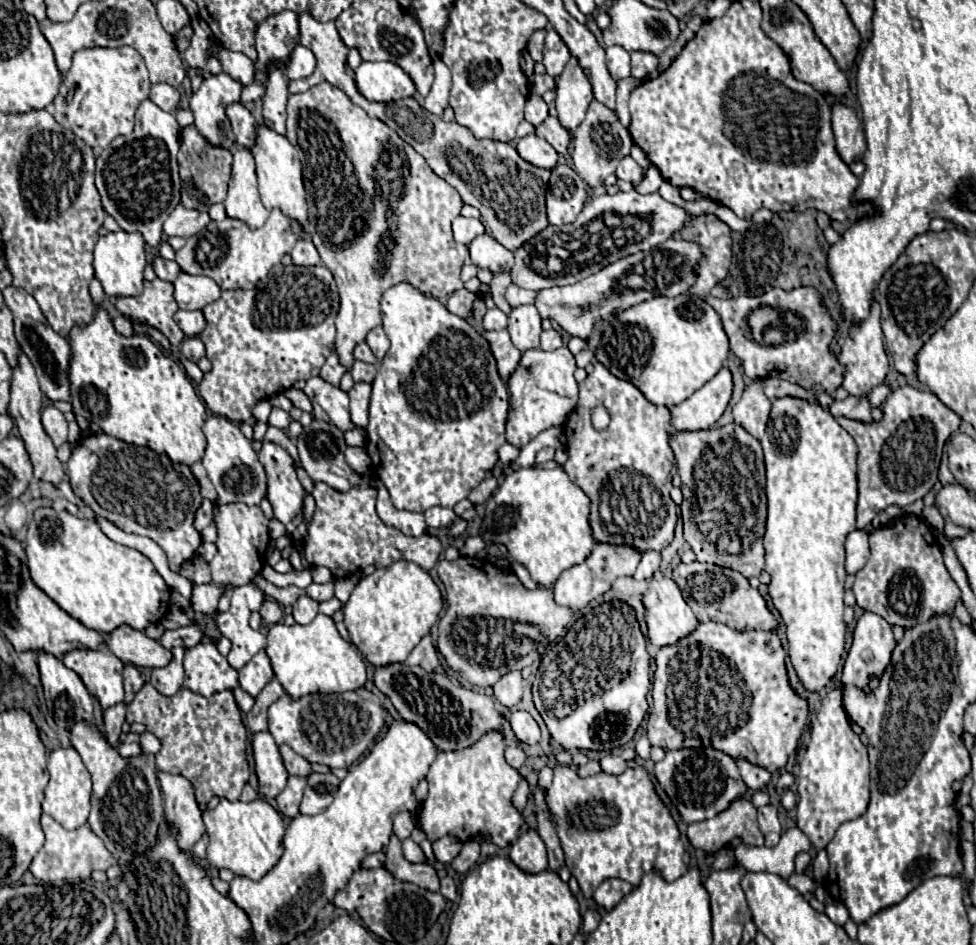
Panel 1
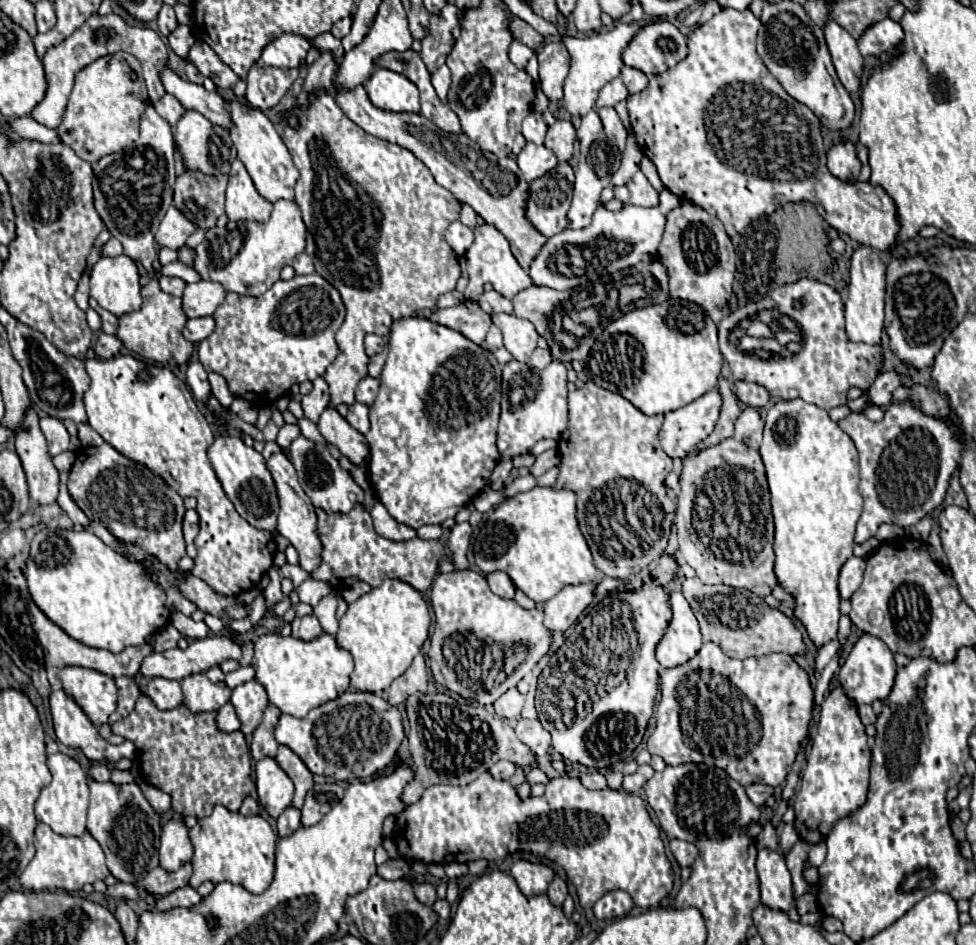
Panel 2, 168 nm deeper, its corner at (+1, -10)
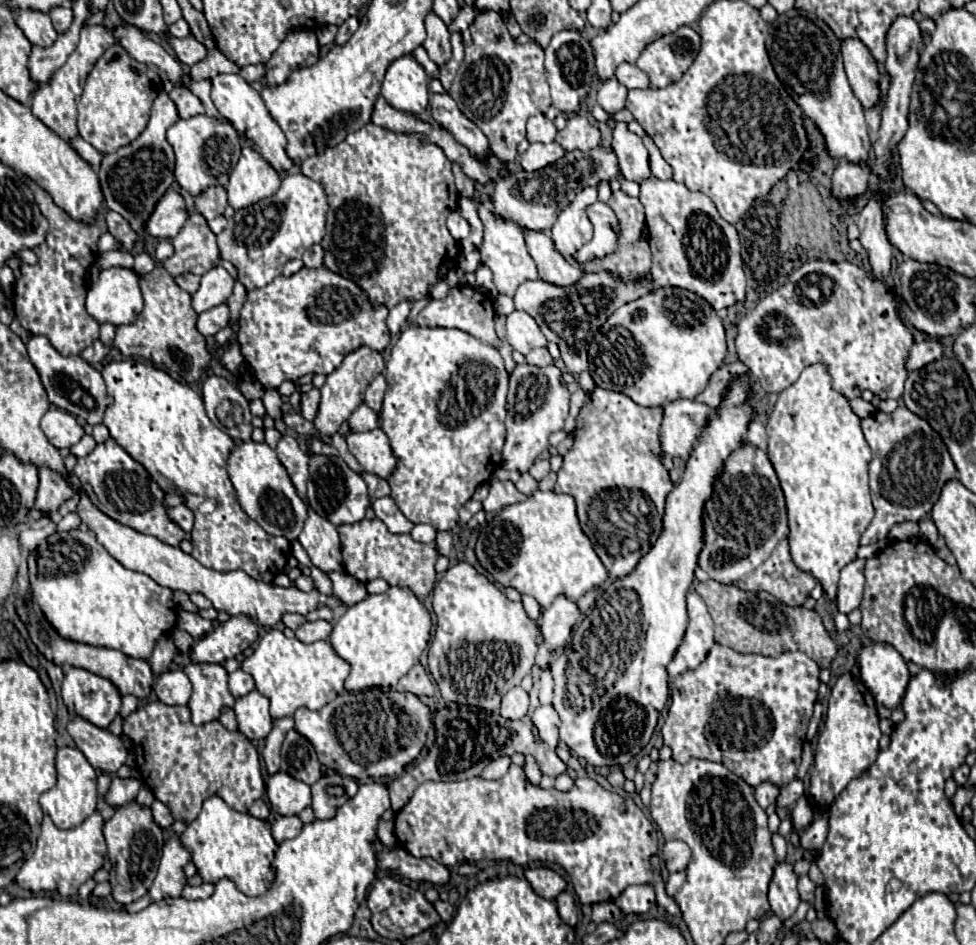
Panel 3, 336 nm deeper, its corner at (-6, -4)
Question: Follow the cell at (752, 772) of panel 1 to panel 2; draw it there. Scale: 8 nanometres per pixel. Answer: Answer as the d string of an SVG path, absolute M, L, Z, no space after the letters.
M750 784L750 786L746 788L748 798L750 798L756 806L762 806L762 804L772 796L773 792L774 788L766 786L766 784Z

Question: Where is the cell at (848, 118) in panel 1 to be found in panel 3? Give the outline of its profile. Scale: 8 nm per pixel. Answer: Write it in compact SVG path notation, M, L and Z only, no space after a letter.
M843 162L835 168L833 174L833 194L839 200L847 200L849 196L859 196L869 188L869 170L863 164Z

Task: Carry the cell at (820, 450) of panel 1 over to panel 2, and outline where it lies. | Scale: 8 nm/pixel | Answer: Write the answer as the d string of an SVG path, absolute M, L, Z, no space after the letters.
M794 400L776 402L766 414L764 440L760 444L760 456L766 466L768 486L772 494L772 514L776 524L776 576L784 590L796 600L794 614L802 620L810 640L816 646L824 646L836 638L840 618L838 574L842 564L852 556L856 522L862 514L862 496L858 492L858 452L852 438L830 420L828 412L820 406Z

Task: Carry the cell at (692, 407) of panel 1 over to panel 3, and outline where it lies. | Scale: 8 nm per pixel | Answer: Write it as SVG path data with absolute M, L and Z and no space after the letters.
M673 400L665 406L661 424L661 448L665 456L687 458L703 428L715 418L715 410L697 400Z

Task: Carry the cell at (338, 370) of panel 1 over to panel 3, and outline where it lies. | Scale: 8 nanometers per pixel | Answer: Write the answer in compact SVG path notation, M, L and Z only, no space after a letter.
M311 388L307 394L301 394L301 416L313 420L319 412L319 400L321 400L319 388Z

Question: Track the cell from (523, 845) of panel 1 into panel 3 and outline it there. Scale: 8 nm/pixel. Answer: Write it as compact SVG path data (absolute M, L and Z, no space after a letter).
M537 866L537 868L525 868L525 878L529 880L529 884L533 886L533 890L547 898L547 900L553 900L559 892L565 890L565 880L551 868L543 868L543 866Z

